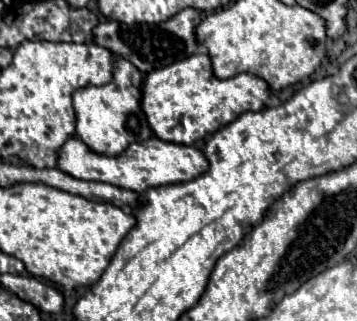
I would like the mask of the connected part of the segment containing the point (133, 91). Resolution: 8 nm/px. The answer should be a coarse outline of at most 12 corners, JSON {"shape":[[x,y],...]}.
{"shape":[[112,55],[114,77],[72,95],[76,135],[118,155],[152,137],[144,75]]}

